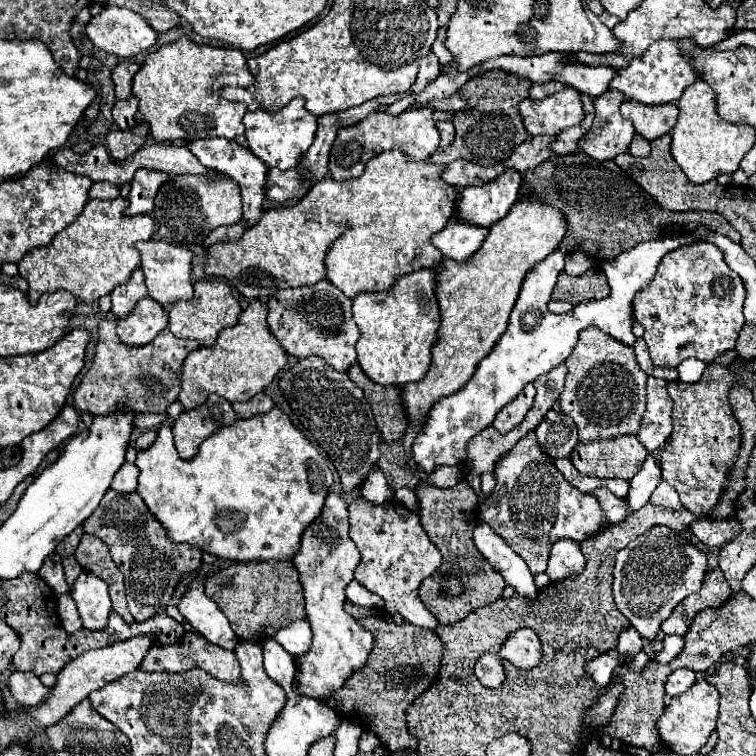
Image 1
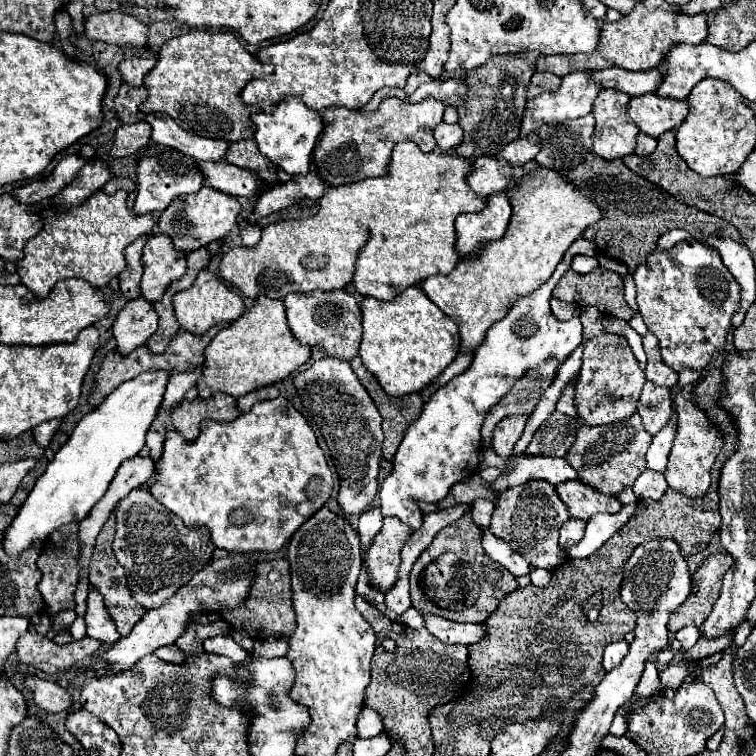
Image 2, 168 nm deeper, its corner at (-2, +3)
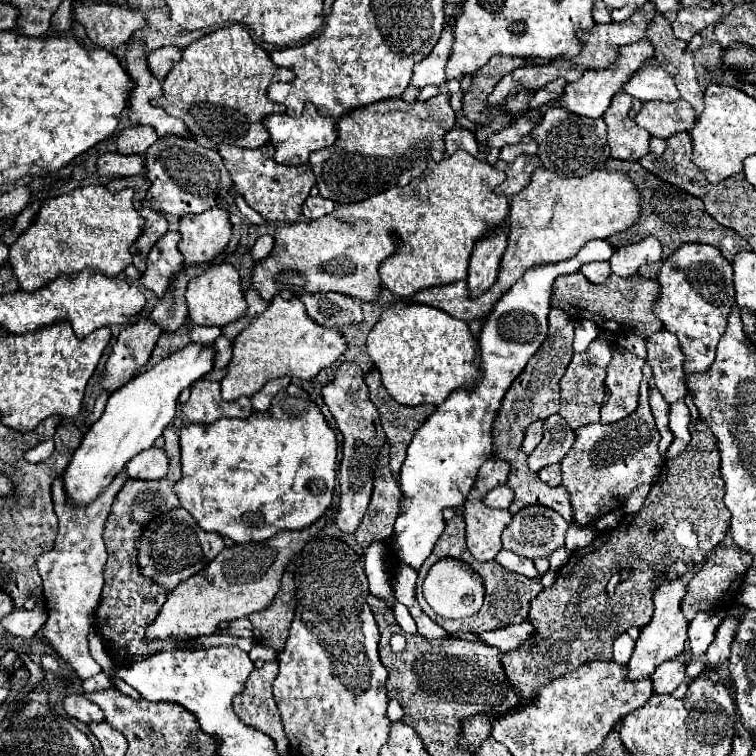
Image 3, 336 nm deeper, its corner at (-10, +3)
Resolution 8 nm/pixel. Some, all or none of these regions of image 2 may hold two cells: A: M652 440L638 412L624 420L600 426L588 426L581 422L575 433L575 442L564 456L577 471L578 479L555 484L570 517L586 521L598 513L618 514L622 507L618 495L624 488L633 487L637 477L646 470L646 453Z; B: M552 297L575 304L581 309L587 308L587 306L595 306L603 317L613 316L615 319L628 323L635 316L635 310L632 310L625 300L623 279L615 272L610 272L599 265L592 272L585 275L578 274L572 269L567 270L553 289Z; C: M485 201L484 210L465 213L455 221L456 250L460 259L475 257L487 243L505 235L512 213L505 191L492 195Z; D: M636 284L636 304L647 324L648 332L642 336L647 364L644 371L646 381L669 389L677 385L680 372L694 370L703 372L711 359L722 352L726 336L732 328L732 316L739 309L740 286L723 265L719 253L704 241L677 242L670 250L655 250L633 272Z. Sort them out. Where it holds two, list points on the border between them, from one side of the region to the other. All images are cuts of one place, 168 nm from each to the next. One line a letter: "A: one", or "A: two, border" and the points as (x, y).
A: two, border (577, 481), (586, 483), (606, 495), (615, 495), (617, 497)
B: one
C: one
D: two, border (648, 332), (658, 341), (662, 359), (677, 373)

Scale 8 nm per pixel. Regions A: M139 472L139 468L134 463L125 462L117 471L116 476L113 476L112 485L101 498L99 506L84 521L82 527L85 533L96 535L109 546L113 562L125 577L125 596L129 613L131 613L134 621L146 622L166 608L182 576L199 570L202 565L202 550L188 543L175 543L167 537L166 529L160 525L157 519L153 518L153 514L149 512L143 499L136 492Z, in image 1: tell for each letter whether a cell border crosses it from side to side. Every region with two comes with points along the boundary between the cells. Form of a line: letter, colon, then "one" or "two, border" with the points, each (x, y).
A: two, border (109, 488), (122, 493), (135, 492)

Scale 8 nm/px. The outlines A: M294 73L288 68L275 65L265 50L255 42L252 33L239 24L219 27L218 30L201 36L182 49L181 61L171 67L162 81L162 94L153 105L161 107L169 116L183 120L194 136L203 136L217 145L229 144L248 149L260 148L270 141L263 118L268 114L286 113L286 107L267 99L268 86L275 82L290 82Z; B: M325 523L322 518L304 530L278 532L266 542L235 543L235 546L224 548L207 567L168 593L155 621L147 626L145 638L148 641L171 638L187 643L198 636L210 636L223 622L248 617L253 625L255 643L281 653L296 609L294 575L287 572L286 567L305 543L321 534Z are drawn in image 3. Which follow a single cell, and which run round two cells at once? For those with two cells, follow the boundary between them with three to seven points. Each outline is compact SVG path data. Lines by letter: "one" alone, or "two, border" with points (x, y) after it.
A: one
B: two, border (285, 570), (269, 605), (247, 616)

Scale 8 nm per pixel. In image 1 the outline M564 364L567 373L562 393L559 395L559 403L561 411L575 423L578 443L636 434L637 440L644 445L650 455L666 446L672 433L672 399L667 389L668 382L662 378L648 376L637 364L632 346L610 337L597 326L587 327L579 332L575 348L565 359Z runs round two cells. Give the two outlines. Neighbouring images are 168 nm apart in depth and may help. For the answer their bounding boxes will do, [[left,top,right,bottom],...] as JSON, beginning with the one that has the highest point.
[[559,326,647,443],[636,376,672,455]]

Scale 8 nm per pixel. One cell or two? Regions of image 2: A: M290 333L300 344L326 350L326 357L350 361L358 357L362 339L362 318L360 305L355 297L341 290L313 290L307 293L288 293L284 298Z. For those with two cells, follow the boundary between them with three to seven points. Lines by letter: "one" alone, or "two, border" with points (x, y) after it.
A: one

